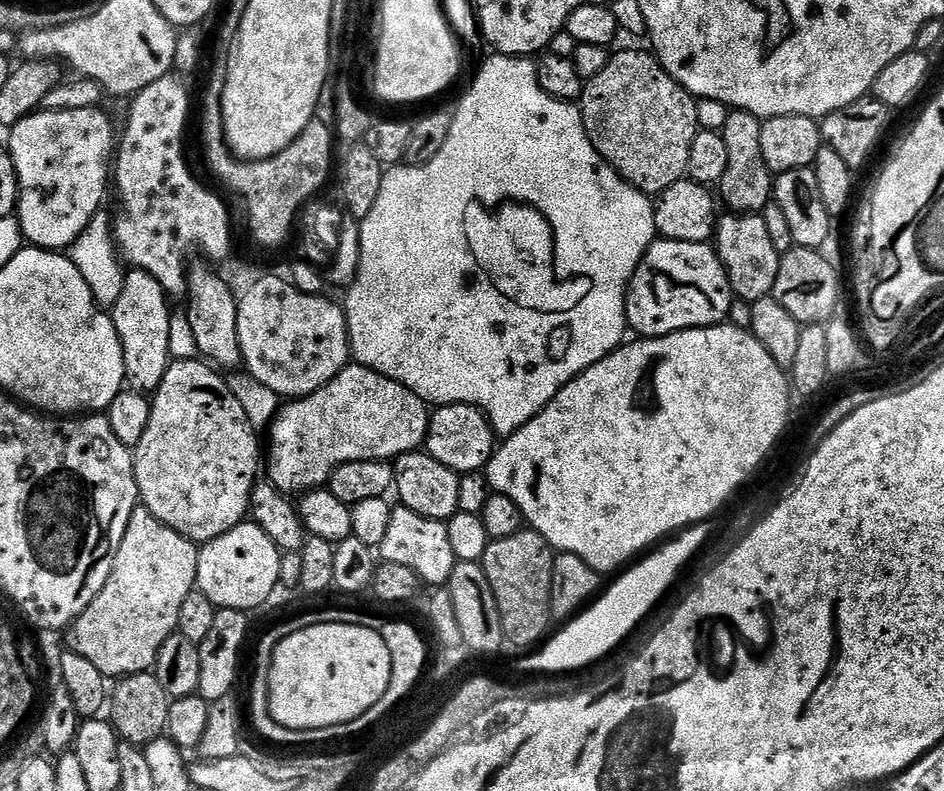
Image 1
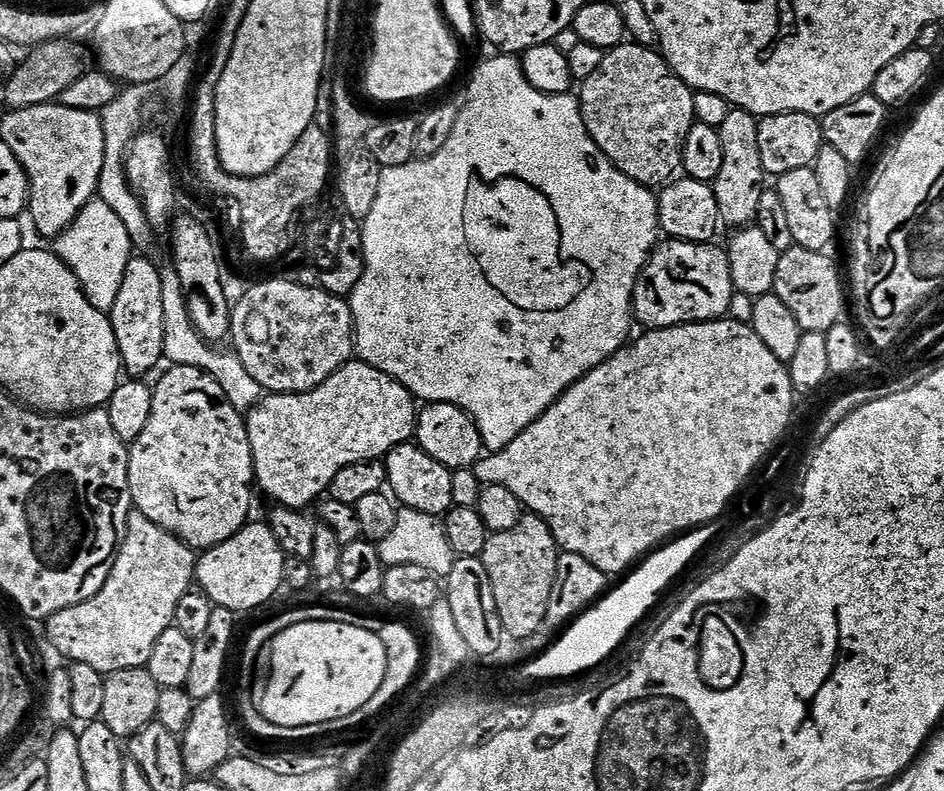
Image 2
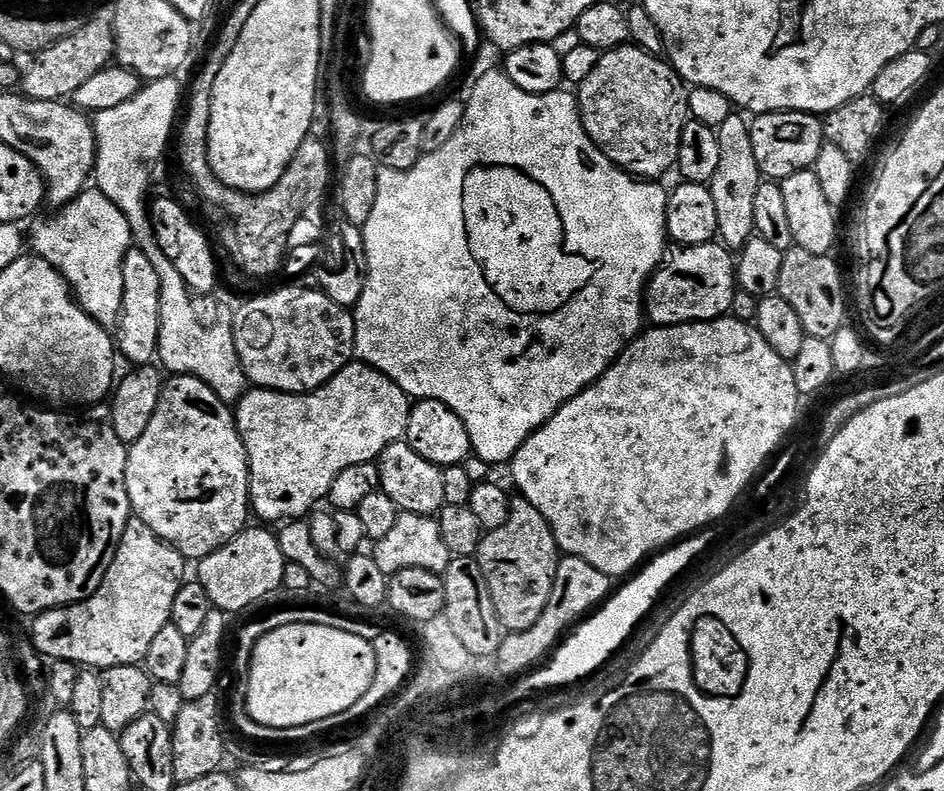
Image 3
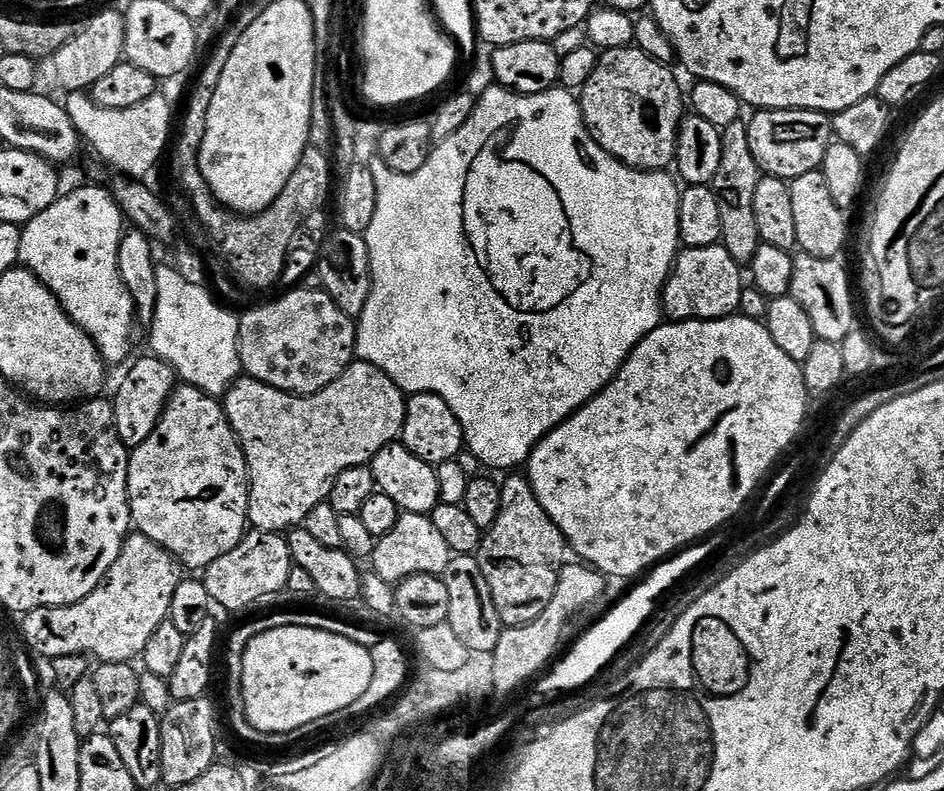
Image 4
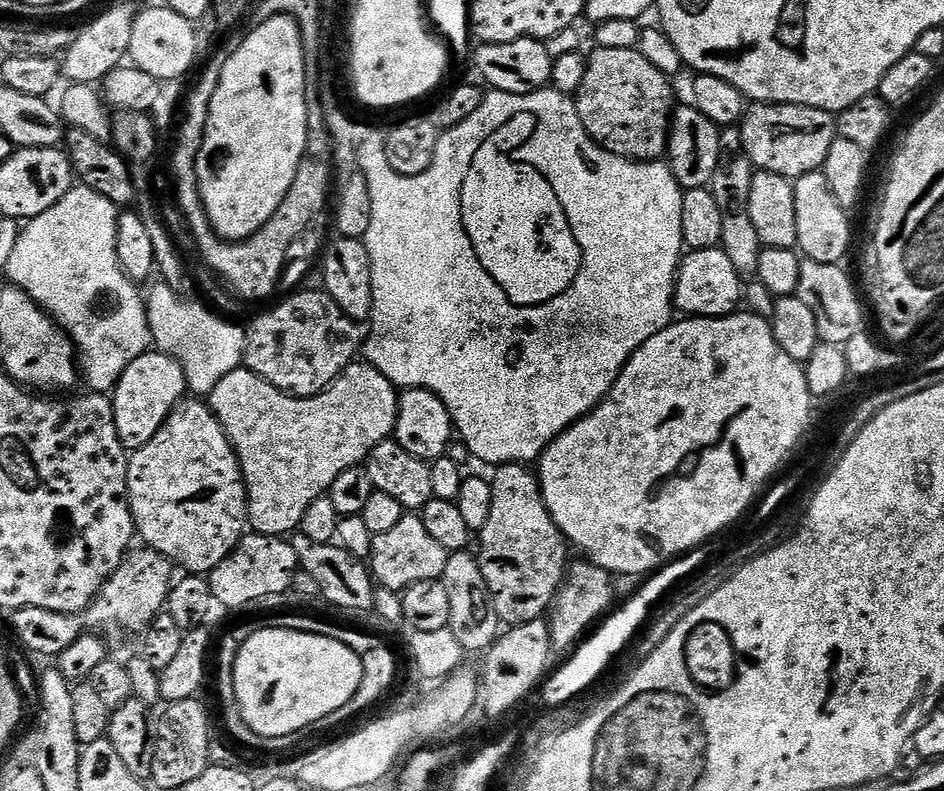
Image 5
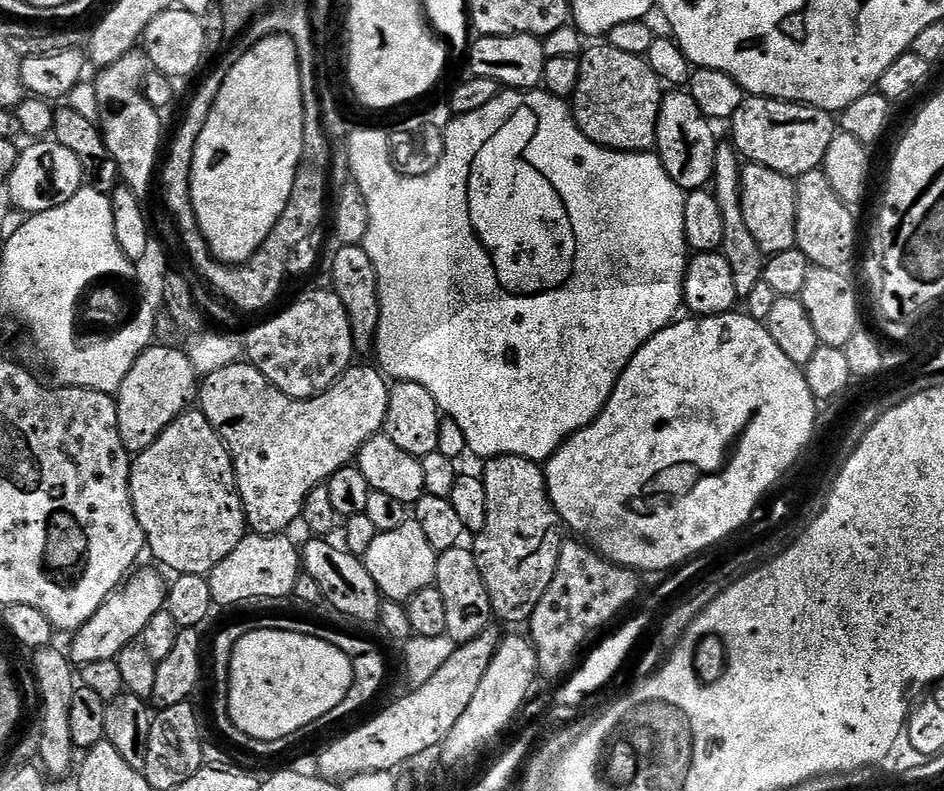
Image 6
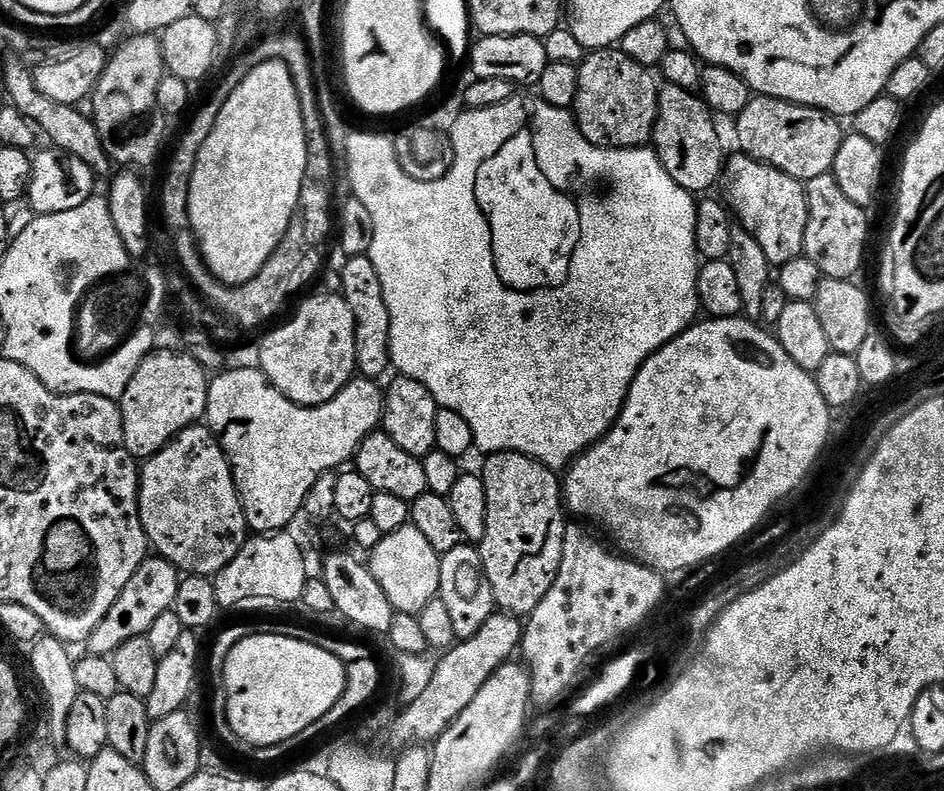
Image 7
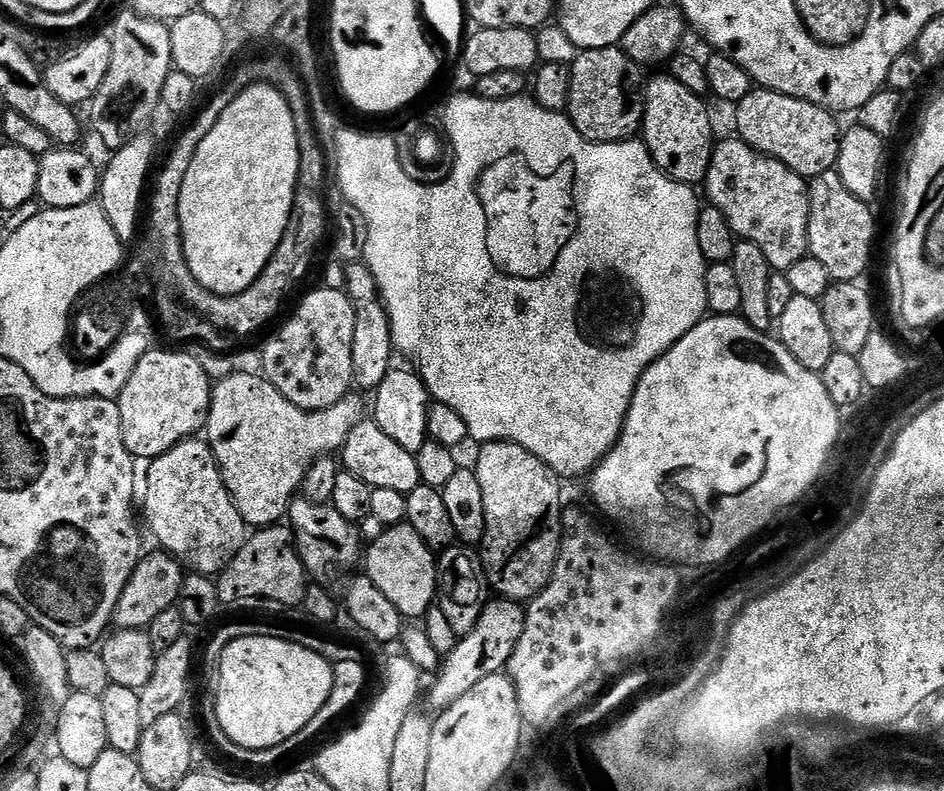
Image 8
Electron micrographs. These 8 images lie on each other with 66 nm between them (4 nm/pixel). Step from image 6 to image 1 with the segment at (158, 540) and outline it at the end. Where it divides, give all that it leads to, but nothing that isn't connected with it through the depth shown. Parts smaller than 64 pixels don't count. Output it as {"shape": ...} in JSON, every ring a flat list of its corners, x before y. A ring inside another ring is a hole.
{"shape":[[203,359,178,360,169,363,150,403,152,409,146,434,142,434,142,442,134,449,139,503,148,508,154,518,178,530,178,534,198,546,245,523,252,506,252,488,258,483,256,475,262,472,262,440,247,420,227,379]]}

